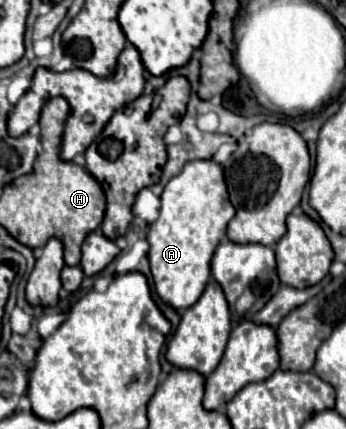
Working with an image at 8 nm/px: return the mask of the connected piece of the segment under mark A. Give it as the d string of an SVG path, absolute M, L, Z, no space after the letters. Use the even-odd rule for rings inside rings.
M195 159L189 161L179 175L175 175L161 193L161 209L157 221L151 223L147 241L151 245L149 249L149 263L151 273L155 281L157 295L177 311L183 311L191 307L203 293L209 277L211 277L211 257L215 253L215 247L225 239L227 223L233 219L235 207L229 201L227 185L225 185L225 173L223 167L213 159Z

